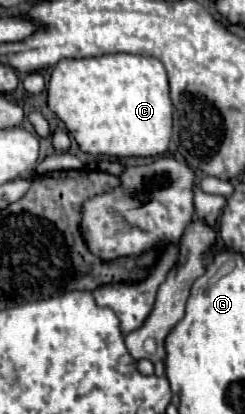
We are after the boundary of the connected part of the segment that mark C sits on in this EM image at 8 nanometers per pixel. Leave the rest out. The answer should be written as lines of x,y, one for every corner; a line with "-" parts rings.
106,54
84,60
60,60
48,82
48,108
64,122
82,152
106,158
146,158
168,150
172,134
172,102
160,60
138,54

